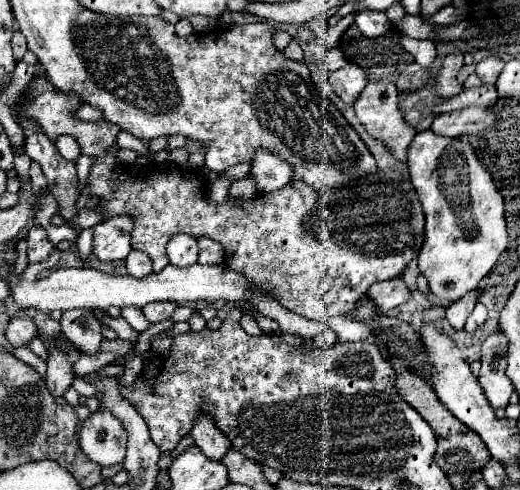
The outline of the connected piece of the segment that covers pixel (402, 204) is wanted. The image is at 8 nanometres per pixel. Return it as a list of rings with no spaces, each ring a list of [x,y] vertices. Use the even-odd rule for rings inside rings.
[[[39,73],[31,79],[25,89],[25,103],[19,109],[19,119],[27,117],[33,119],[43,135],[47,135],[53,143],[61,135],[71,135],[77,139],[81,153],[93,159],[89,171],[89,195],[99,199],[99,209],[103,219],[111,219],[115,215],[129,215],[133,217],[133,231],[131,231],[131,247],[149,253],[153,261],[153,271],[159,273],[165,265],[169,265],[165,245],[173,235],[187,233],[193,237],[209,237],[219,241],[225,249],[225,265],[229,261],[231,271],[239,271],[247,275],[251,283],[259,283],[259,287],[267,287],[271,295],[289,311],[303,315],[315,321],[327,321],[333,315],[347,315],[355,309],[355,303],[365,297],[367,289],[377,281],[389,281],[401,277],[411,263],[413,255],[423,247],[423,227],[425,215],[419,203],[419,195],[409,179],[407,167],[387,167],[377,169],[375,173],[357,179],[353,185],[315,191],[307,187],[303,181],[291,181],[283,189],[273,193],[259,193],[251,199],[235,199],[227,197],[225,203],[217,205],[211,203],[203,191],[205,175],[195,169],[181,169],[173,163],[149,163],[141,169],[135,165],[121,165],[117,161],[115,139],[121,129],[107,121],[81,121],[75,117],[75,111],[81,107],[81,99],[75,93],[61,93],[49,83],[47,75]]]

